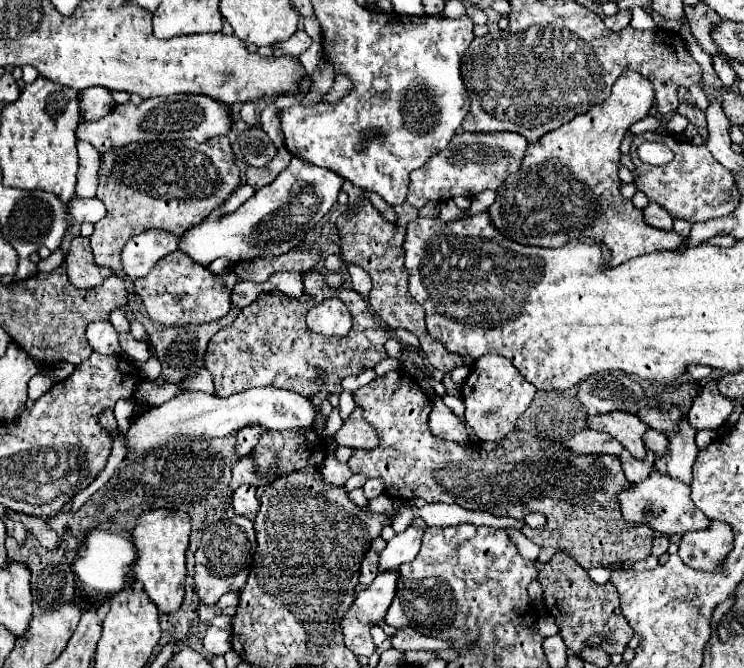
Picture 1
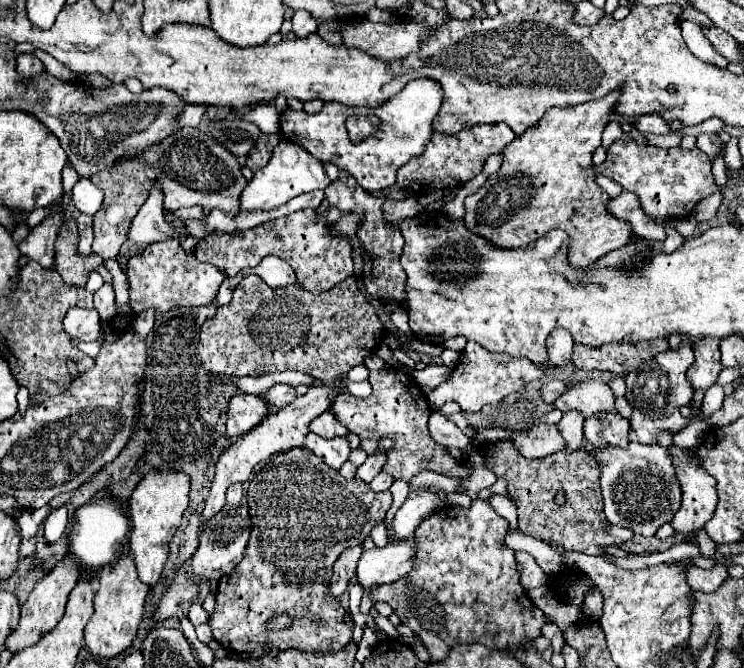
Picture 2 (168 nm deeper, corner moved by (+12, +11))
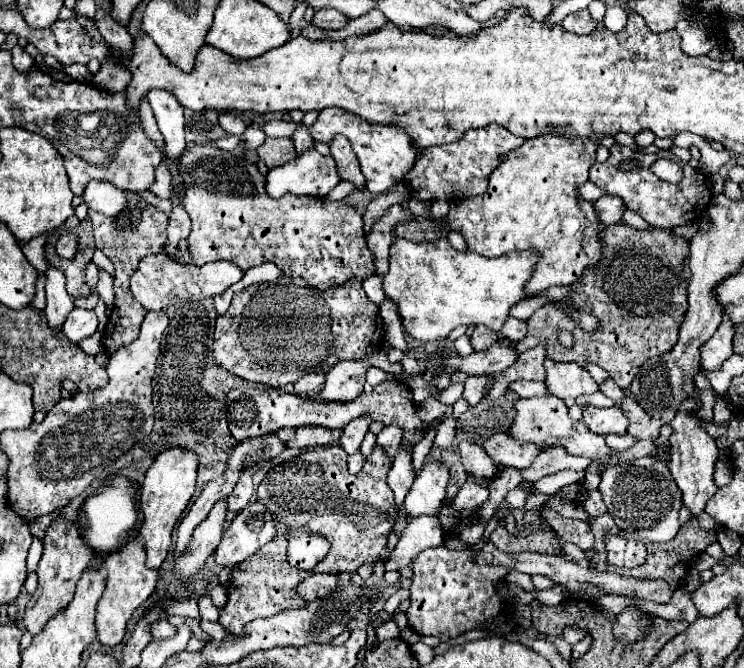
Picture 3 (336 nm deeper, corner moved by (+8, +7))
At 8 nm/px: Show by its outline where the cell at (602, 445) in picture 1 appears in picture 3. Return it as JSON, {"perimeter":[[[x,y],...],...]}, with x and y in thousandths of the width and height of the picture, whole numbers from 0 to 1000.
{"perimeter":[[[664,650],[653,659],[653,665],[648,665],[648,671],[664,695],[696,704],[710,701],[710,695],[715,695],[715,689],[726,680],[726,674],[718,665],[702,665],[699,659],[688,659],[680,650]]]}

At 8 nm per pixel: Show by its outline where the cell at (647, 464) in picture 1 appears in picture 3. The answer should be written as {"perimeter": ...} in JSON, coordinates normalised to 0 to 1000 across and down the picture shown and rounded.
{"perimeter":[[[785,608],[782,620],[785,620],[782,629],[801,650],[833,650],[833,653],[841,650],[844,629],[836,623],[836,614],[831,608],[823,608],[823,611]]]}

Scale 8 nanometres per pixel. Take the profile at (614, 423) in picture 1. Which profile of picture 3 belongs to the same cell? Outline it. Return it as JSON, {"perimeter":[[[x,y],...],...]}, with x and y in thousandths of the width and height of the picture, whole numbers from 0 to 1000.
{"perimeter":[[[734,536],[731,551],[737,587],[753,593],[763,608],[769,608],[780,590],[796,590],[804,584],[804,575],[793,566],[793,560],[772,542],[745,542]]]}

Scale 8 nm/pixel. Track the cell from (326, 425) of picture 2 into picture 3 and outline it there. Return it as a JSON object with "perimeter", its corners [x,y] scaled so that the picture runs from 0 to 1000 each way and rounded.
{"perimeter":[[[409,638],[398,641],[395,656],[387,662],[392,671],[422,671],[422,668],[444,668],[457,656],[457,644],[444,641],[425,641],[425,638]]]}

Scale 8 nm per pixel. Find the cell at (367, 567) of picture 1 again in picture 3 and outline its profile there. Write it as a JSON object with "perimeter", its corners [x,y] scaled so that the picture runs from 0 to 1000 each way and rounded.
{"perimeter":[[[422,859],[414,862],[411,868],[406,868],[398,877],[398,886],[406,898],[425,898],[430,892],[441,892],[441,886],[446,886],[446,880],[452,880],[454,874],[454,862],[452,859]]]}

